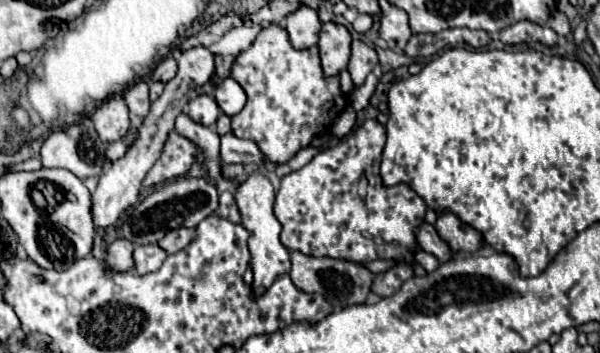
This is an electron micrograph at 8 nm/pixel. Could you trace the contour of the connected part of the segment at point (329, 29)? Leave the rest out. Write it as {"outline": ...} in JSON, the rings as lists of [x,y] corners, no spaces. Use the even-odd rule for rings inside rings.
{"outline":[[[325,23],[319,31],[319,57],[325,77],[339,75],[349,63],[351,35],[343,25]]]}

